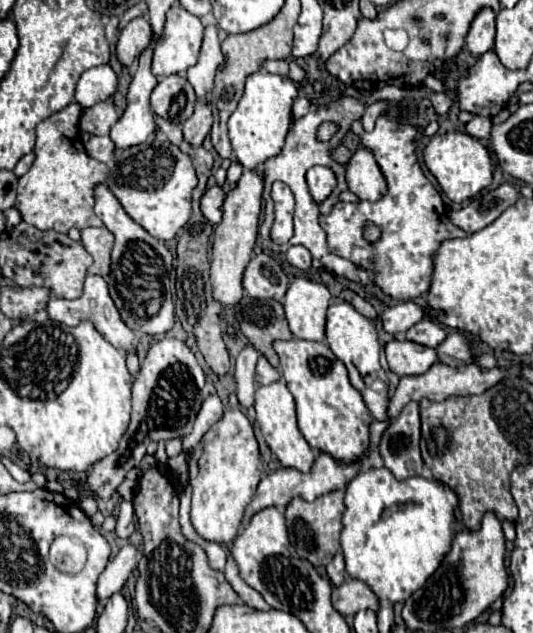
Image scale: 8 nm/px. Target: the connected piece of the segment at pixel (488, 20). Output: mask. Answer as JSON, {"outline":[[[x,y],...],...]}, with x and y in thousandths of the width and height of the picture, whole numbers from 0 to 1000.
{"outline":[[[904,13],[893,22],[893,28],[886,32],[882,47],[874,54],[874,73],[889,88],[901,88],[901,85],[923,79],[927,54],[931,54],[927,28],[931,28],[931,22],[923,13]]]}

